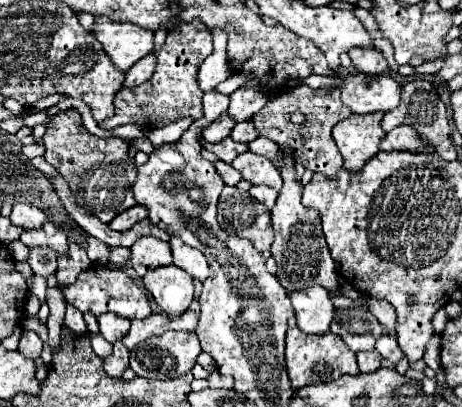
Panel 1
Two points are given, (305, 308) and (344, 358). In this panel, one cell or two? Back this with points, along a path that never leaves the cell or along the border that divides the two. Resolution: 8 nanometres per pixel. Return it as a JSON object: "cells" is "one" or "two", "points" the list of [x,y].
{"cells":"two","points":[[294,318],[296,319],[297,325],[306,334],[320,335],[327,334],[330,331]]}

